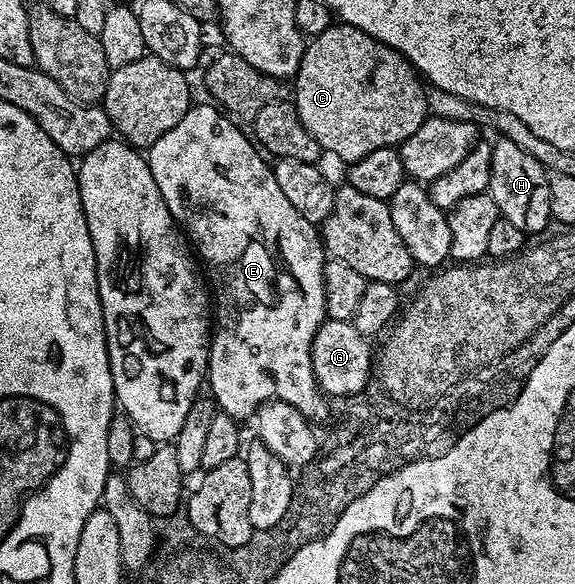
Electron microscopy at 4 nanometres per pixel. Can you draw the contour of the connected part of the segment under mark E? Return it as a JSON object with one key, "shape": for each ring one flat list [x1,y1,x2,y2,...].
{"shape":[[206,103,200,104,199,107,198,104,191,106,190,111,184,113,184,117,180,121,176,121,176,125,172,125,172,129,168,129,168,133,164,133,164,137,160,137,160,141,151,145,148,149,148,162,152,169,152,177,156,177,156,185,164,197,164,205,168,205,175,223,185,232,189,242,196,248,197,258,204,264,204,271,208,276,209,286,212,288,212,299,216,304,216,326,213,328,210,341,208,391,210,387,211,392,209,391,209,394,221,414,231,415,239,421,245,421,249,415,250,418,257,416,261,404,270,400,282,400,294,405,309,421,322,419,326,414,331,414,332,407,324,398,324,392,319,387,316,373,312,369,312,341,316,337,320,325,328,317,326,314,326,286,324,285,324,269,328,252,322,246,319,228,315,224,309,223,304,217,300,217,300,213,296,213,296,209,292,209,288,197,284,197,280,185,276,185,276,177,271,164,265,163,267,160,264,158,263,152,255,146,251,136,247,132,246,136,241,131,243,128,229,115,219,110,217,106]]}

